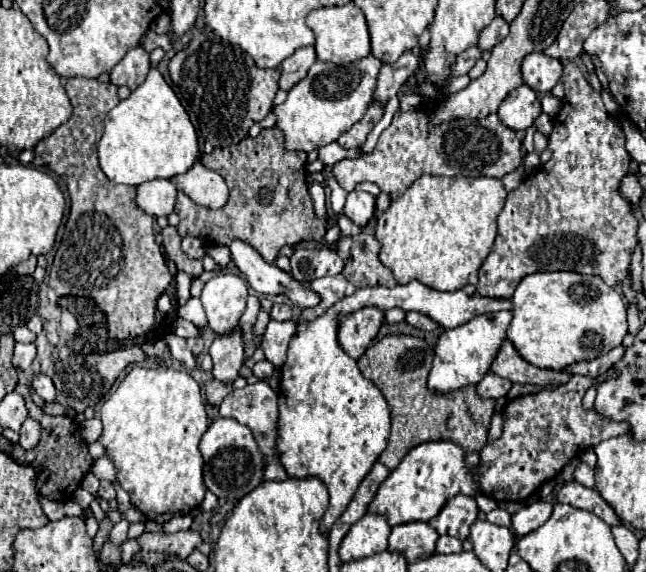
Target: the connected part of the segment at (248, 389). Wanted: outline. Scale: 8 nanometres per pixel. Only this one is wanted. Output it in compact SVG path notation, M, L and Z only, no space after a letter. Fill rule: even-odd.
M256 382L256 384L246 384L242 390L232 390L220 404L220 414L224 418L234 418L236 422L248 426L254 432L254 438L264 450L264 456L268 458L268 466L264 468L264 480L284 480L288 474L284 468L278 464L276 450L274 450L274 440L276 440L276 420L278 420L278 406L276 406L278 394L266 384L266 382Z

